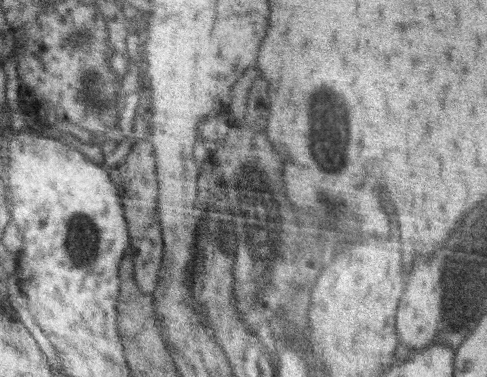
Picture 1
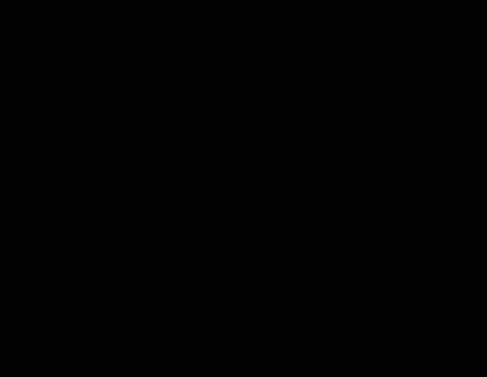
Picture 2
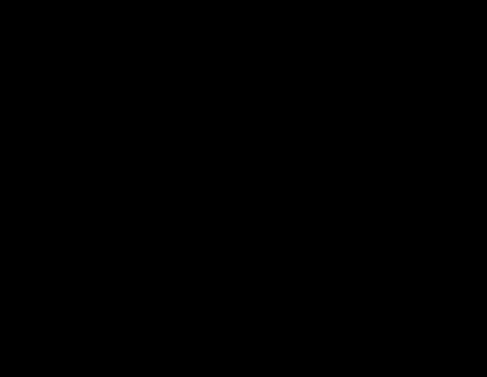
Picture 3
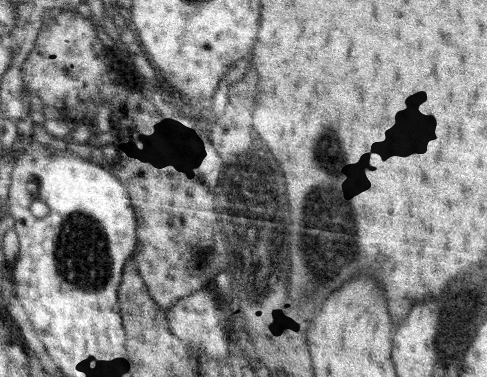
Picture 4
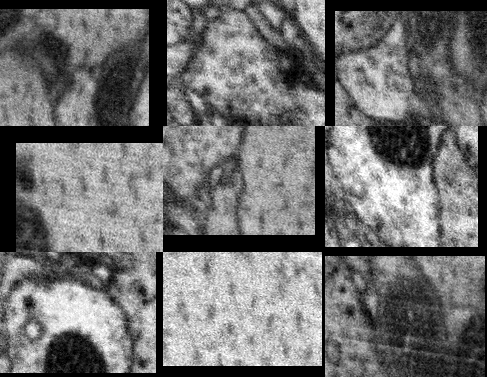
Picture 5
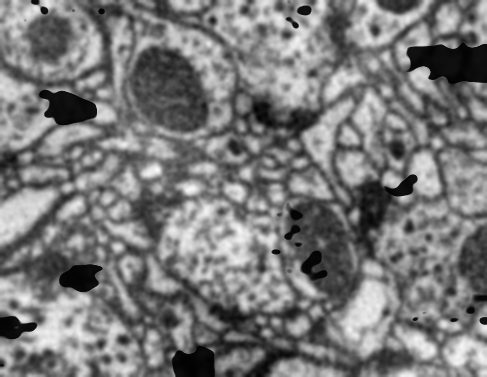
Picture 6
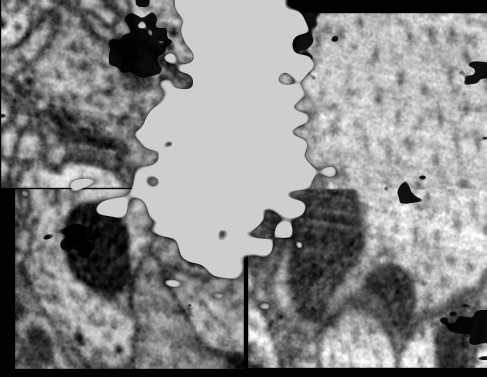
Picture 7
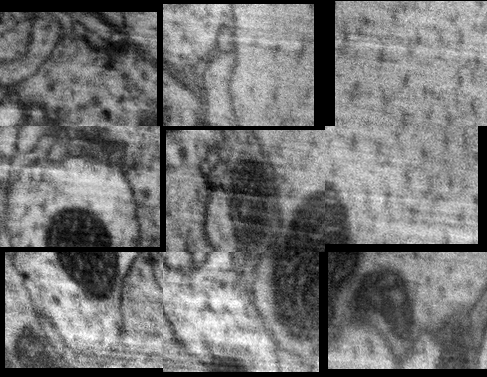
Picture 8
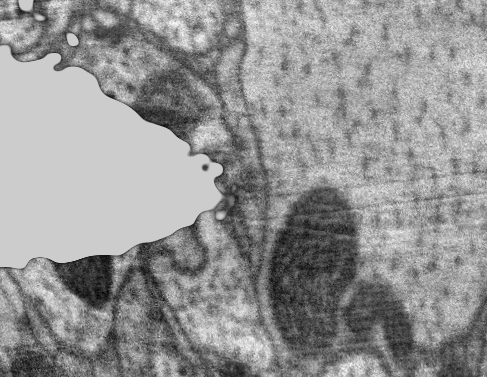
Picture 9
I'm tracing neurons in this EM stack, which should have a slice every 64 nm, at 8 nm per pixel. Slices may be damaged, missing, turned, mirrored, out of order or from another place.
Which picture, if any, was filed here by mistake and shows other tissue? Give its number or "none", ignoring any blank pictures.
6

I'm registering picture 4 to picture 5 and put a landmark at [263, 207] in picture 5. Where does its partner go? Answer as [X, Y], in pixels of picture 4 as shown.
[274, 98]

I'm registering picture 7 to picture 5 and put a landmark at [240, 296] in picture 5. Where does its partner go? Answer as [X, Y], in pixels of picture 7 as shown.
[409, 69]

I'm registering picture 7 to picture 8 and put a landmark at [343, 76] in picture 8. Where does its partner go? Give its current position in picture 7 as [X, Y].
[336, 88]

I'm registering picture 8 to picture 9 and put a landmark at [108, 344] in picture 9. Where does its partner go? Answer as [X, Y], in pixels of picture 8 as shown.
[112, 335]

